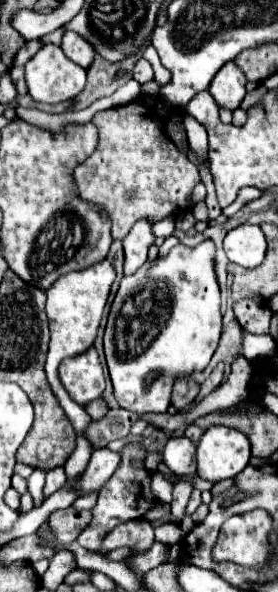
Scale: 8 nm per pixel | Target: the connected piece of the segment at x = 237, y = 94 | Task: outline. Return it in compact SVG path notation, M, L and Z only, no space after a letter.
M230 61L218 71L218 75L214 75L214 79L210 81L208 91L212 93L212 97L216 99L216 103L222 109L236 111L240 107L244 95L246 95L246 77Z

